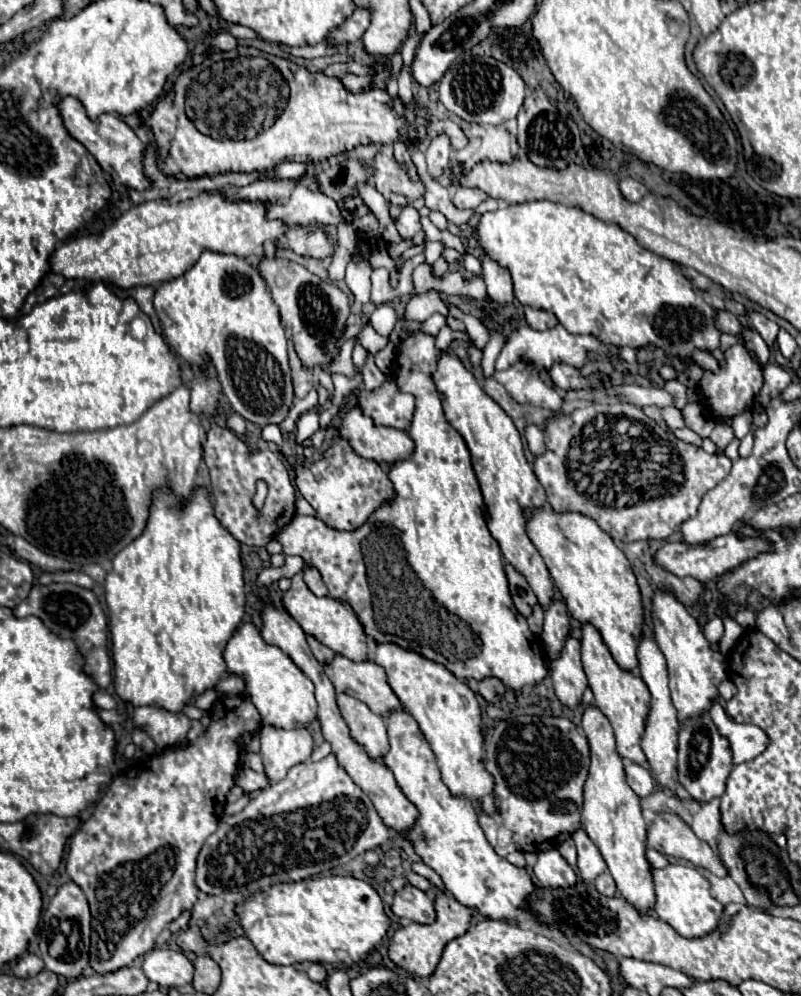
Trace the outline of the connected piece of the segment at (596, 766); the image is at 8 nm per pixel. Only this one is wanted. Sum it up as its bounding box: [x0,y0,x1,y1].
[581,706,655,912]

